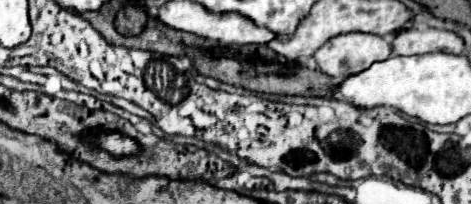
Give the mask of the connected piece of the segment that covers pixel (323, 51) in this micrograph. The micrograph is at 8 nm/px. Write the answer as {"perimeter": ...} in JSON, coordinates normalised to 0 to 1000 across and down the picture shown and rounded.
{"perimeter":[[[781,162],[713,172],[667,260],[675,338],[718,397],[743,358],[760,358],[786,328],[794,299],[811,299],[824,279],[828,201],[820,181]]]}

